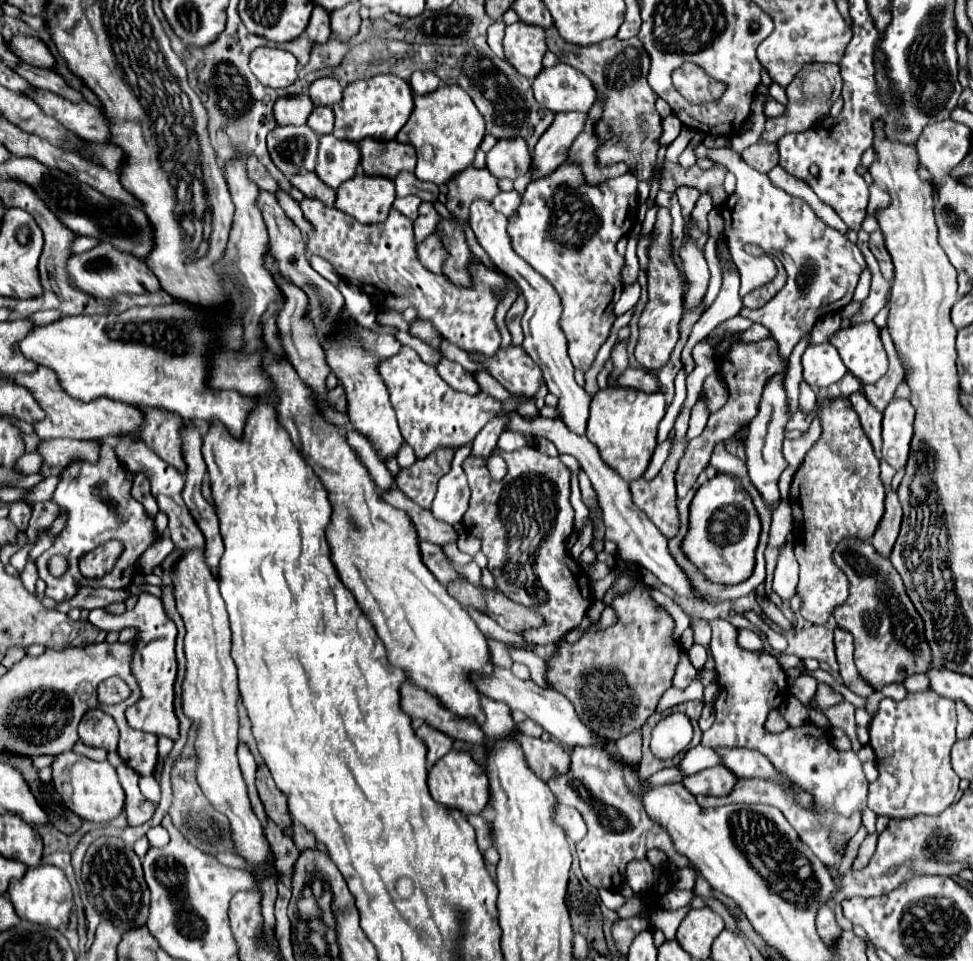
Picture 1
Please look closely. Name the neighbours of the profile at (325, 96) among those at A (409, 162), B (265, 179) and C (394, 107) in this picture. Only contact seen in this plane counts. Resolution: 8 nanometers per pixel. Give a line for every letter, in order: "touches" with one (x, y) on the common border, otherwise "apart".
A: apart
B: apart
C: touches (342, 96)

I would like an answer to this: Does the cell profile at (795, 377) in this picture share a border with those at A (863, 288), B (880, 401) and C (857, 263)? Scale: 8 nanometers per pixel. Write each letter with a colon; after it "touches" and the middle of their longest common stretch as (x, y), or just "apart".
A: apart
B: apart
C: touches (797, 343)

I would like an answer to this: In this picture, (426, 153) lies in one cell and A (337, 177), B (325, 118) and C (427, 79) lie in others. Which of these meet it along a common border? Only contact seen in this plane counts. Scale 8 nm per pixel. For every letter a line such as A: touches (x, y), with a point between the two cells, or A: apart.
A: apart
B: apart
C: touches (428, 92)

